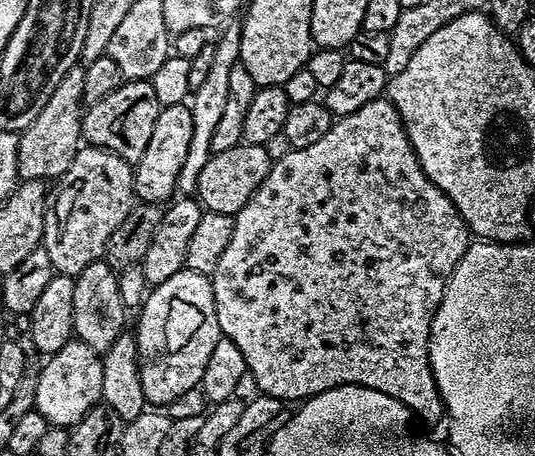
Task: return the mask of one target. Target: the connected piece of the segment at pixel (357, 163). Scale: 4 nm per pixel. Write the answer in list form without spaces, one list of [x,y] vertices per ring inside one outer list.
[[[388,98],[375,99],[362,105],[362,109],[354,113],[339,116],[326,137],[321,137],[314,145],[306,145],[306,149],[292,150],[286,157],[273,162],[266,181],[258,185],[254,197],[250,197],[250,201],[242,205],[234,218],[234,237],[230,237],[230,245],[226,245],[226,253],[222,253],[218,269],[214,269],[210,278],[220,334],[223,338],[234,341],[238,349],[242,349],[248,371],[254,373],[254,381],[258,381],[263,394],[281,401],[303,401],[326,389],[353,383],[359,387],[378,389],[402,401],[419,422],[421,419],[424,423],[436,423],[440,418],[445,418],[444,396],[434,381],[428,342],[432,318],[442,301],[448,278],[452,276],[452,270],[458,265],[458,261],[468,252],[470,232],[458,209],[454,209],[450,197],[446,197],[446,193],[442,193],[442,189],[438,189],[438,185],[434,185],[426,177],[408,135],[404,132],[404,123],[398,109]]]

